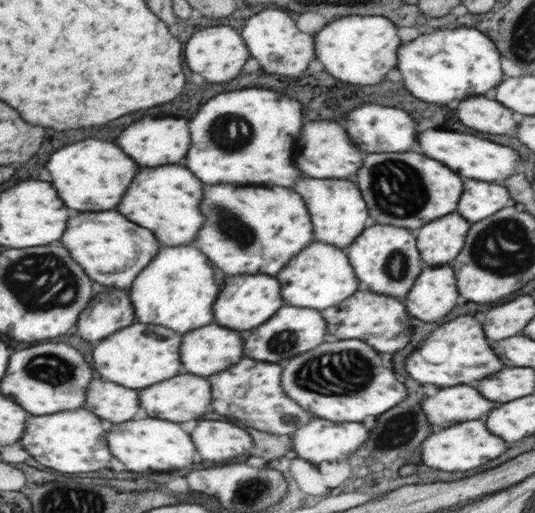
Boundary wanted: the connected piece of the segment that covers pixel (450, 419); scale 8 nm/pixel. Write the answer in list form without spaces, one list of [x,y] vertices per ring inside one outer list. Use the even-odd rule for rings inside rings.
[[[451,386],[439,388],[437,394],[425,398],[421,406],[423,410],[427,410],[427,422],[449,428],[465,420],[477,420],[481,416],[487,416],[487,412],[493,408],[493,402],[485,400],[475,388]]]

